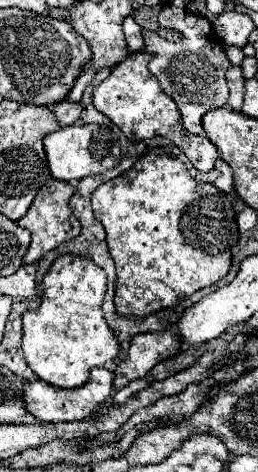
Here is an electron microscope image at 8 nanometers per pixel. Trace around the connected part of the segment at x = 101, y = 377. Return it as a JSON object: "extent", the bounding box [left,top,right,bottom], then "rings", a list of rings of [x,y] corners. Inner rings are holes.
{"extent":[23,368,115,422],"rings":[[[93,368],[89,382],[85,386],[73,388],[73,390],[47,386],[47,382],[41,382],[41,380],[25,382],[25,388],[23,388],[25,408],[41,422],[73,422],[73,420],[83,420],[83,418],[91,416],[111,396],[111,392],[113,392],[113,378],[115,378],[115,374],[111,370],[107,370],[107,368]]]}

